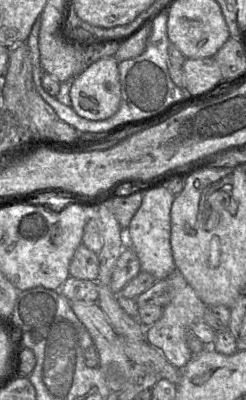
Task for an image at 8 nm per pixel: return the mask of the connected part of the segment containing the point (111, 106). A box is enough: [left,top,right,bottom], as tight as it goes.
[70,57,121,120]

